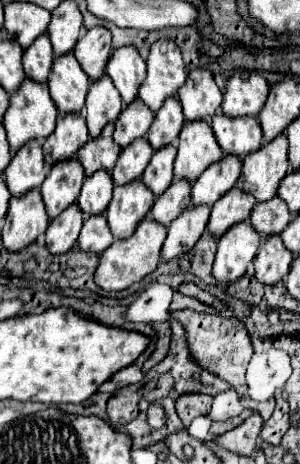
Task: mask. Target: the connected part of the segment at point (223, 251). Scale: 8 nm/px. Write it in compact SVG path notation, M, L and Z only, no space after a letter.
M236 224L220 236L218 252L214 260L214 278L218 282L238 280L244 272L248 262L254 260L262 236L250 224Z

